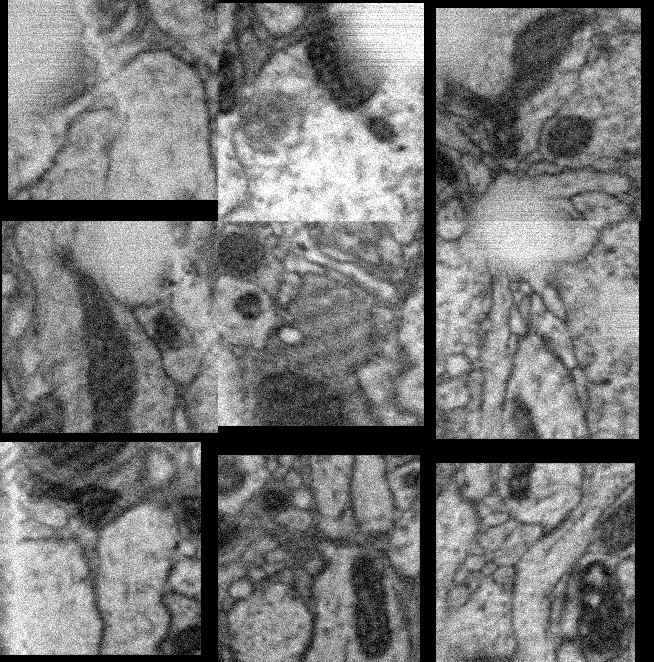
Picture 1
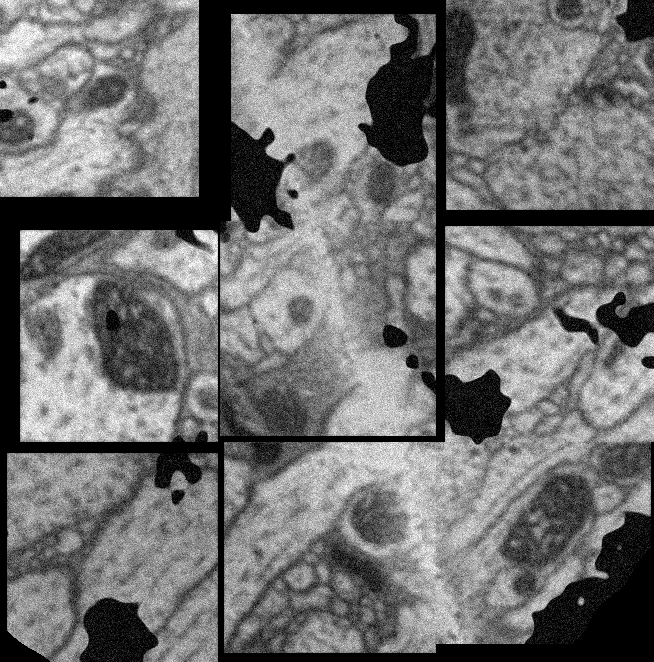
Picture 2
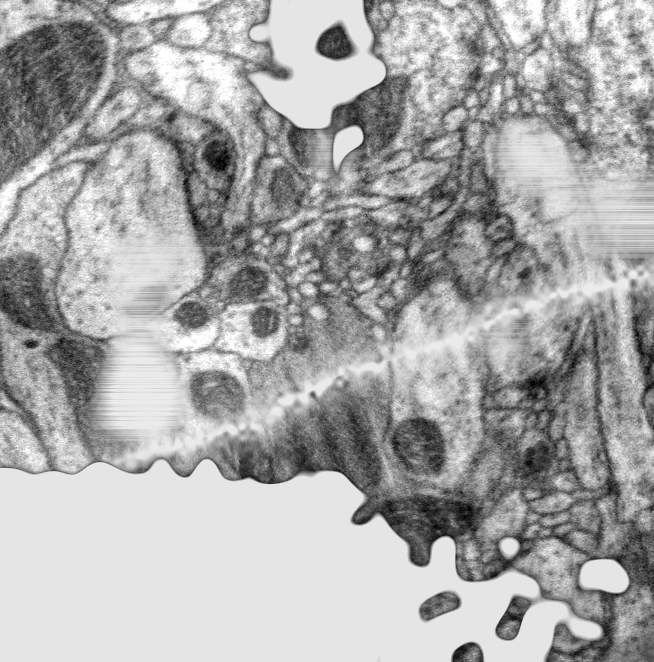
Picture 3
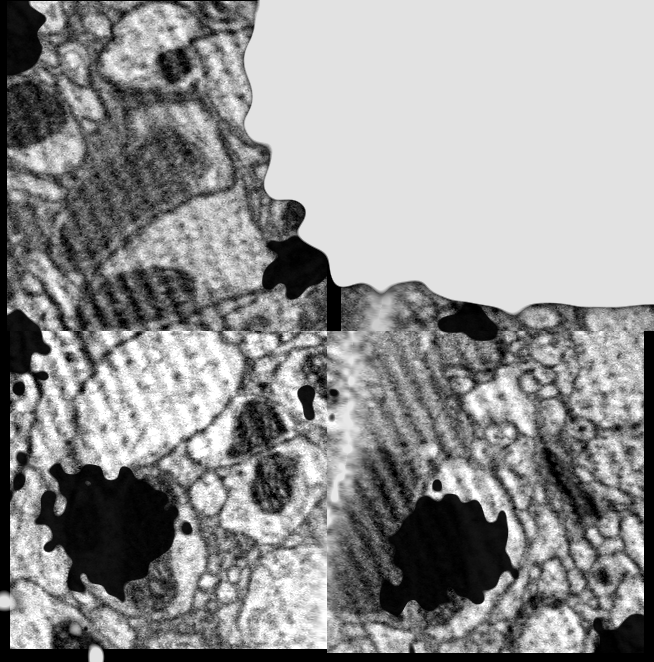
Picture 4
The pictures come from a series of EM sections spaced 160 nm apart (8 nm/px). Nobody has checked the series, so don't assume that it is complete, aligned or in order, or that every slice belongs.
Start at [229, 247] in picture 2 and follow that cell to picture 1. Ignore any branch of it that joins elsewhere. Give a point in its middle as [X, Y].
[184, 363]

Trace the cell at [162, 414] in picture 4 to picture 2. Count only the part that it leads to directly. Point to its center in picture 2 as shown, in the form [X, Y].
[299, 139]

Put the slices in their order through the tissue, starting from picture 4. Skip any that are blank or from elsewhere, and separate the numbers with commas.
4, 3, 1, 2

